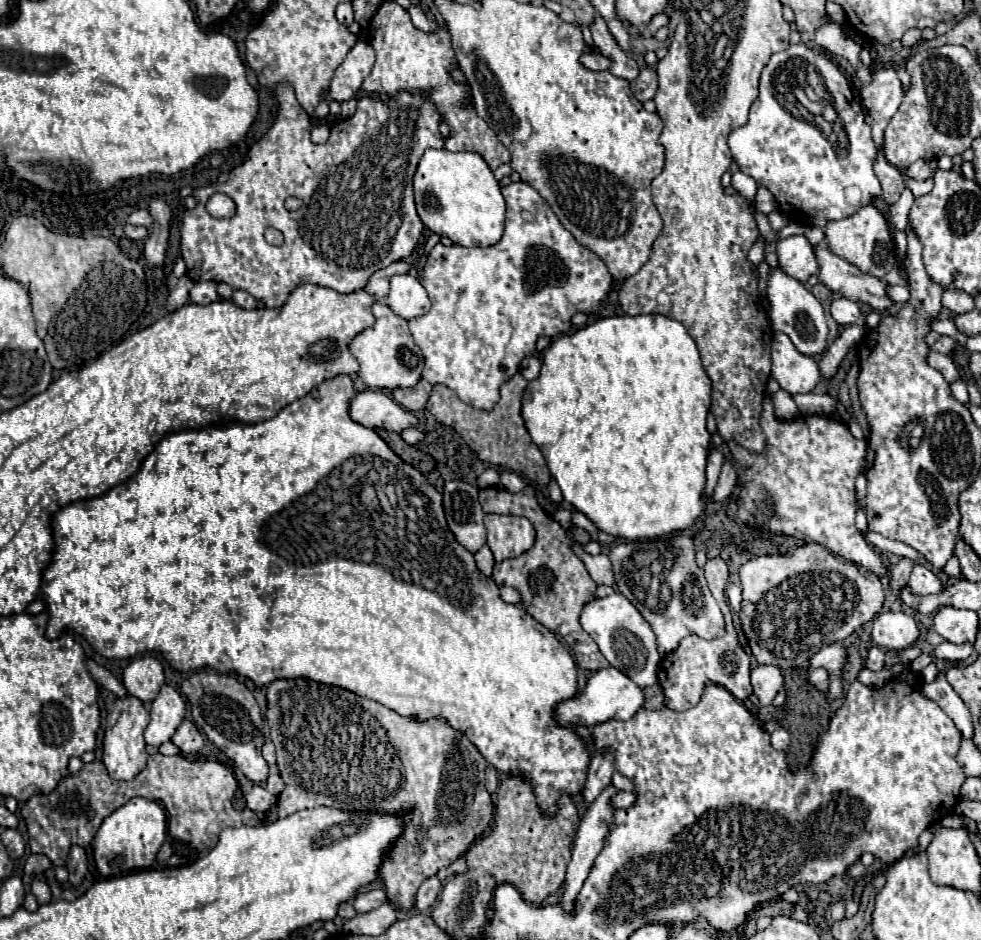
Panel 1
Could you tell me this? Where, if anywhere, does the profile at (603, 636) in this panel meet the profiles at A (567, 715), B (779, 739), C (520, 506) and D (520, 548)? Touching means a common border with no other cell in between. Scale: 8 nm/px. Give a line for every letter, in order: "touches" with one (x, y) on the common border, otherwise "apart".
A: touches (627, 676)
B: apart
C: touches (590, 635)
D: apart

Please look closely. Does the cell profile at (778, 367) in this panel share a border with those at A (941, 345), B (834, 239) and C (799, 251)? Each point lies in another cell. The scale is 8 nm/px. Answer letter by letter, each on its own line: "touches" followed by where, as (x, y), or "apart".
A: apart
B: apart
C: apart

